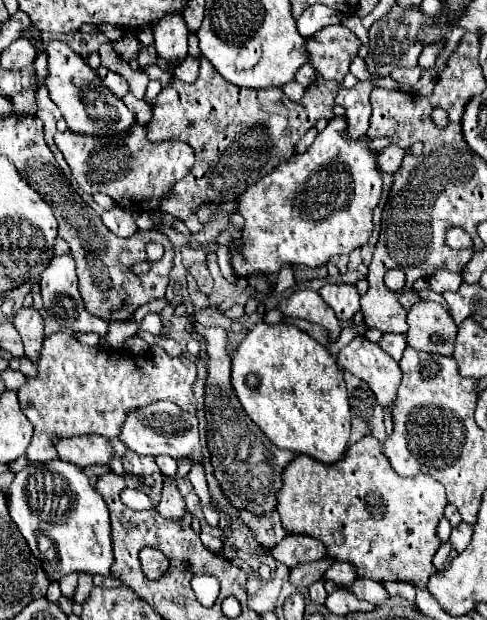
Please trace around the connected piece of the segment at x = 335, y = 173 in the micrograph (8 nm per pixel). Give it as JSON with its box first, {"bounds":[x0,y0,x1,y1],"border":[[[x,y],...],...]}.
{"bounds":[230,116,382,276],"border":[[[334,116],[304,154],[280,160],[280,164],[268,176],[250,186],[238,200],[240,214],[244,216],[246,224],[242,228],[240,244],[230,244],[236,276],[250,276],[254,272],[272,274],[278,272],[282,264],[304,264],[316,268],[328,264],[336,254],[350,254],[352,250],[362,248],[372,236],[372,212],[378,206],[380,196],[382,172],[378,166],[378,152],[368,148],[368,136],[352,140],[346,118]]]}

